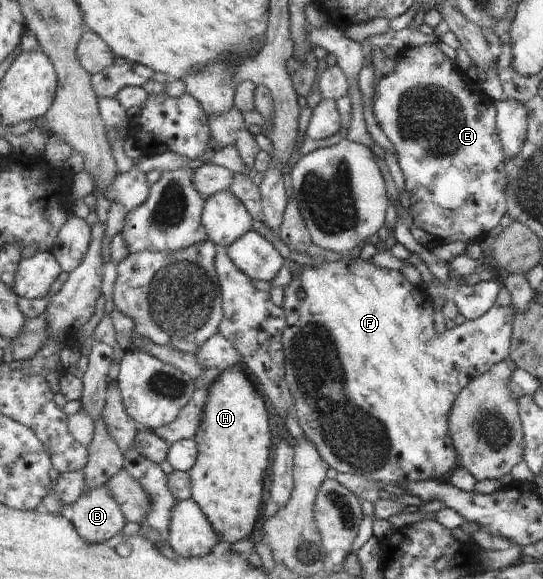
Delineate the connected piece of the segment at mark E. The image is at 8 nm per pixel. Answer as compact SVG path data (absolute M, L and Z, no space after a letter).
M424 44L402 51L398 59L396 59L394 71L380 78L380 80L374 84L373 115L376 119L376 123L378 123L395 149L399 167L403 172L405 185L411 194L412 218L417 227L429 232L430 235L436 237L437 240L442 239L445 245L450 245L452 241L462 241L462 243L466 244L469 242L478 243L486 236L487 231L490 231L492 227L498 225L500 217L502 217L505 212L503 190L505 189L506 181L504 181L504 165L502 165L502 163L504 163L504 155L502 155L502 147L500 147L500 141L498 141L494 101L478 87L478 81L471 80L466 74L462 75L462 72L458 73L458 71L452 67L450 59L448 59L440 49L436 49L436 45Z

